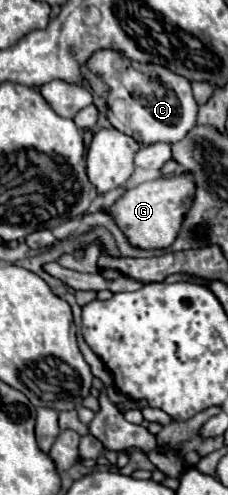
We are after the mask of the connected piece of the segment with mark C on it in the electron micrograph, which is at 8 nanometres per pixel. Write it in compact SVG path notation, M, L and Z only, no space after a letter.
M97 50L91 54L87 68L109 88L105 96L107 120L113 124L113 128L129 134L139 144L173 144L195 126L197 102L193 100L191 82L179 74L173 74L171 70L165 70L165 66L133 62L125 58L125 54L117 54L117 50Z

